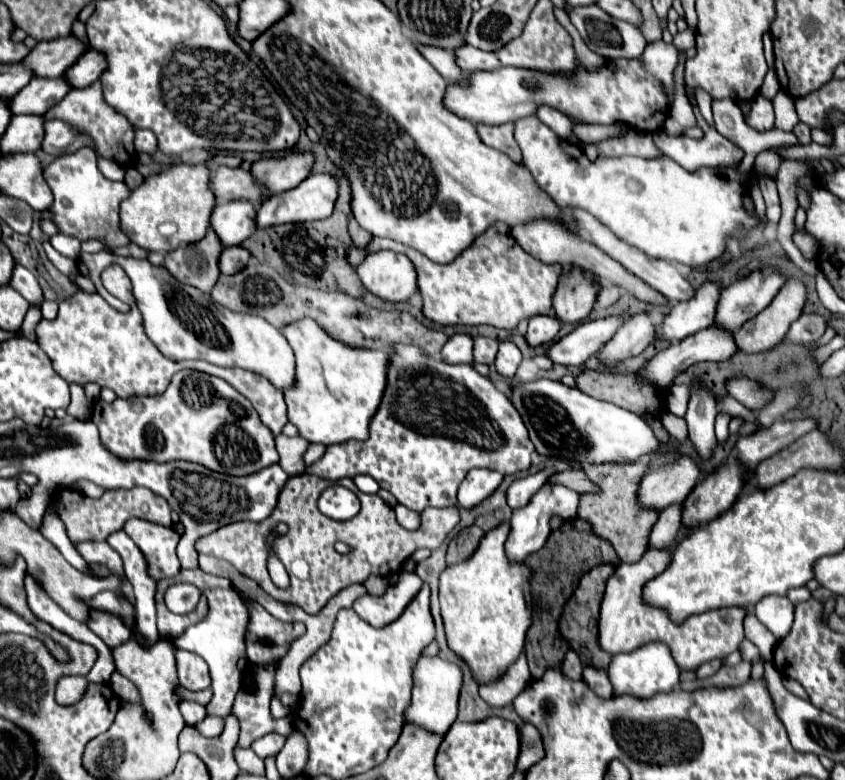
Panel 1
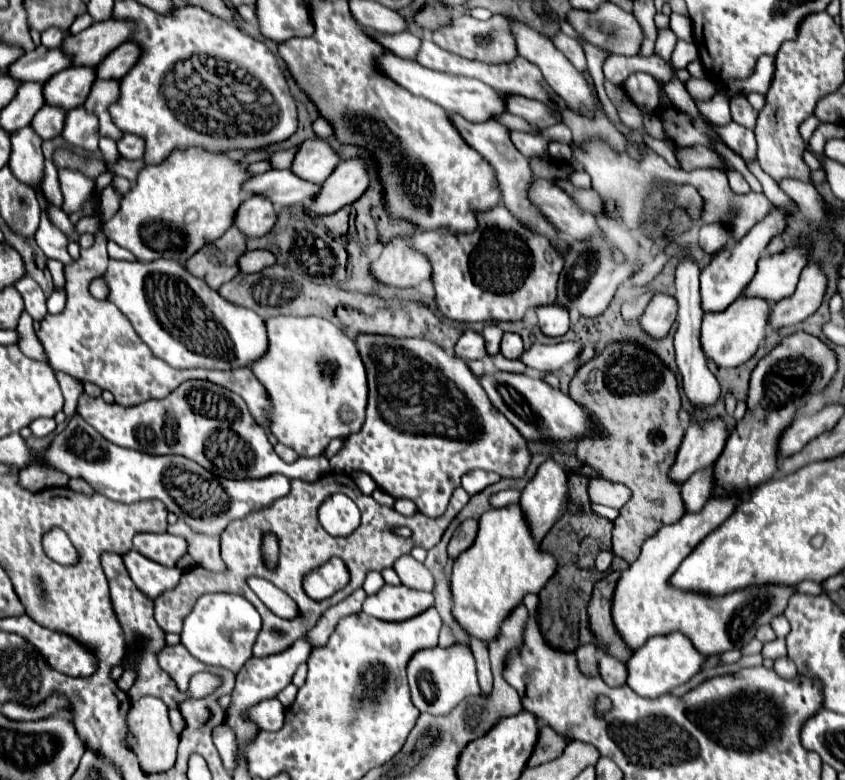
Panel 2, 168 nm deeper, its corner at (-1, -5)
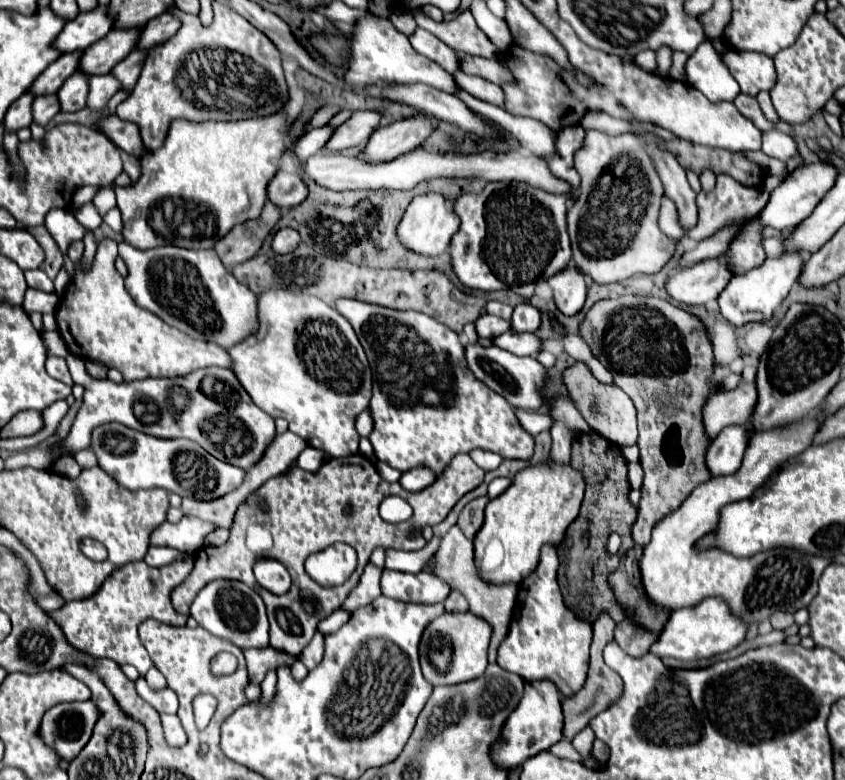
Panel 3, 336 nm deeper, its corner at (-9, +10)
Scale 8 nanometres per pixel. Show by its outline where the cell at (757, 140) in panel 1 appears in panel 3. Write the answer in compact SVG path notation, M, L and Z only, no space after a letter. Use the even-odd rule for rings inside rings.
M711 41L699 45L699 49L687 61L687 83L701 91L709 101L733 101L739 95L739 85L725 67L721 55L713 49Z

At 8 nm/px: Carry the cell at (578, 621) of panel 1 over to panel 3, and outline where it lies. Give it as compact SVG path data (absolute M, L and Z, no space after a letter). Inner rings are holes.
M639 545L627 551L621 559L619 569L609 577L609 585L613 585L613 591L617 593L617 601L621 601L621 607L625 609L627 617L633 617L635 623L639 623L641 627L653 633L661 633L661 629L665 627L671 615L671 609L653 605L647 599L647 593L641 583L641 569L639 569L641 555L643 555L643 547Z

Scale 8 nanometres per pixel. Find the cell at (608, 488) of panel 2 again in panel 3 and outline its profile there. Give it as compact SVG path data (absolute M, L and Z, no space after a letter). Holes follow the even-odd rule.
M629 463L629 483L633 489L639 489L643 485L643 469L641 469L641 463L639 463L639 469L637 469L637 463Z

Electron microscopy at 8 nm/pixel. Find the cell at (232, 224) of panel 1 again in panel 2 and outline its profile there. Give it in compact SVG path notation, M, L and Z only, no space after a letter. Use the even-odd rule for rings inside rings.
M263 196L247 198L235 212L233 226L249 240L265 236L275 224L275 210Z

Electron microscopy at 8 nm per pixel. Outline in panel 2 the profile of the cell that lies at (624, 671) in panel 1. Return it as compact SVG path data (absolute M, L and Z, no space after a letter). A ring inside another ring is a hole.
M679 632L669 636L653 636L649 638L627 662L627 686L643 698L657 698L669 694L675 686L685 684L691 676L695 676L703 664L705 656L699 654L693 644Z

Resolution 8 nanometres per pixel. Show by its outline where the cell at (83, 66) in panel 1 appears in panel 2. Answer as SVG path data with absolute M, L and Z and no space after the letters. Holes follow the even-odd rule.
M125 42L121 46L117 46L113 52L109 52L109 56L105 56L97 68L95 68L95 76L99 80L121 80L129 68L137 62L139 58L139 48L133 42Z

